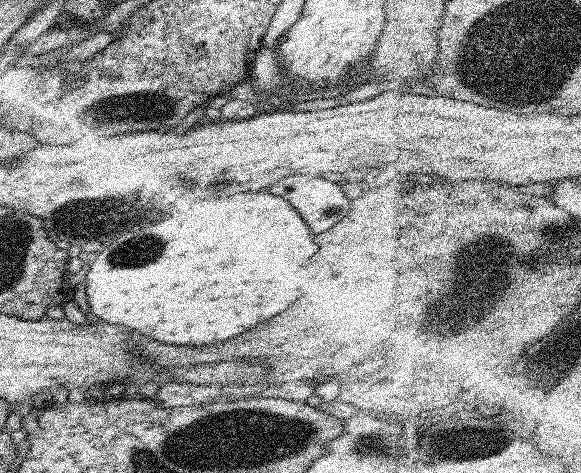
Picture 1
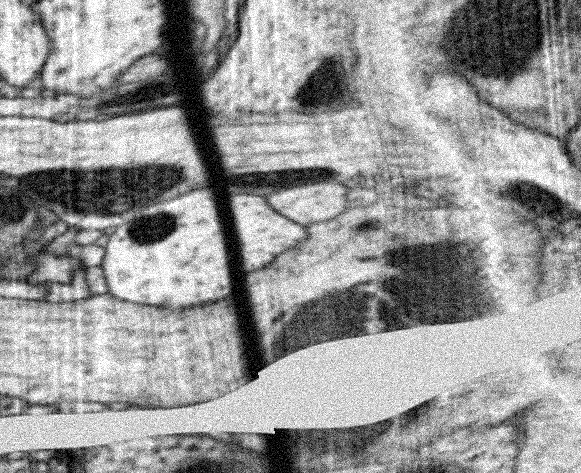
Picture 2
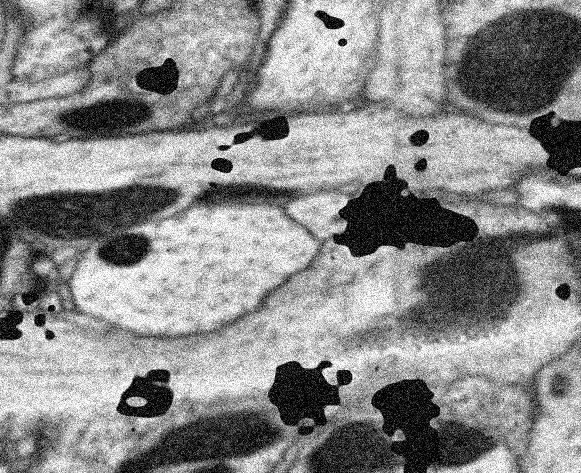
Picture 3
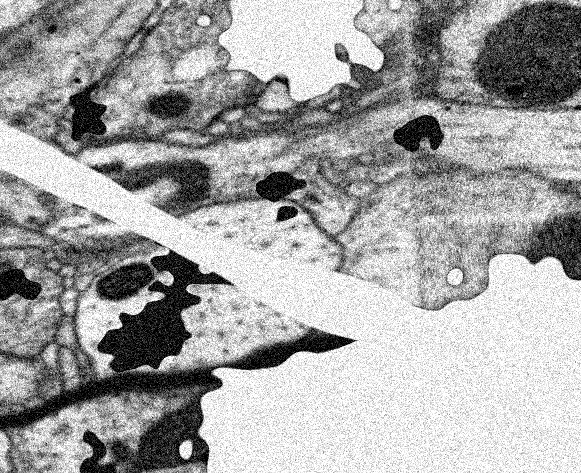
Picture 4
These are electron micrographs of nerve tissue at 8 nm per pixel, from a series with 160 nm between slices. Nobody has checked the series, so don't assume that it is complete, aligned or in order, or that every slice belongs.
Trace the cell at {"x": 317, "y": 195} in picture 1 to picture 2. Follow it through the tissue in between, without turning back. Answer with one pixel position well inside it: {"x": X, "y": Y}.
{"x": 311, "y": 203}

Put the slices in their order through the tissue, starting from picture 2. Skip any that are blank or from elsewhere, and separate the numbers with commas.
2, 3, 1, 4

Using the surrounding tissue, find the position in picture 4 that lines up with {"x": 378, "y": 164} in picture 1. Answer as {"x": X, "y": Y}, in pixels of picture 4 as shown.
{"x": 392, "y": 168}

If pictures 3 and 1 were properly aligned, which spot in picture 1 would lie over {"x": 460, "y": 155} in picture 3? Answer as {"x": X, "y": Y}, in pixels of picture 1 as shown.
{"x": 461, "y": 149}

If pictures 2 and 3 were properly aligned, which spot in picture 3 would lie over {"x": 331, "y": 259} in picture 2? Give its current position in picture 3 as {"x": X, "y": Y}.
{"x": 350, "y": 287}

